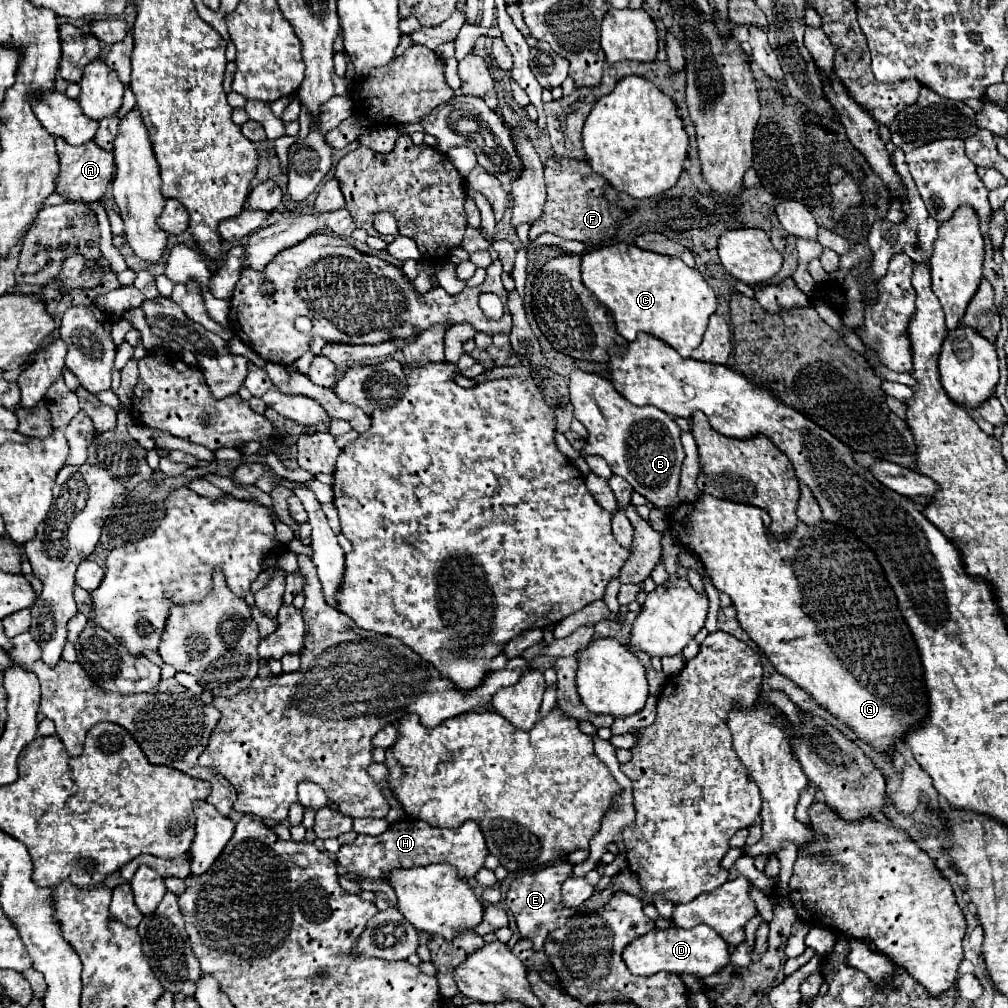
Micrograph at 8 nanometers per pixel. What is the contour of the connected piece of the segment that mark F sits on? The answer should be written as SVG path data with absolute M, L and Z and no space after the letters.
M551 156L551 160L547 160L545 166L545 182L547 182L547 202L541 218L535 224L531 224L529 240L535 240L543 232L551 232L565 240L597 244L603 240L611 240L621 220L625 220L627 216L625 208L613 206L603 198L607 180L591 172L591 166L585 160Z

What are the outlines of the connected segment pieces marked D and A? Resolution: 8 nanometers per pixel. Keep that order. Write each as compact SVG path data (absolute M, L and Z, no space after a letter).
M699 924L691 930L671 926L665 930L653 928L651 932L631 940L623 950L623 960L633 974L641 974L641 976L667 970L677 974L687 972L697 978L703 978L719 972L719 968L723 968L729 962L729 950L727 950L727 942L713 928L705 924Z
M57 138L55 144L57 144L57 156L61 160L61 170L57 176L55 192L65 196L71 202L95 202L95 200L99 200L105 194L107 184L113 178L113 170L115 170L113 154L101 150L95 142L87 142L83 146L71 146L65 140Z

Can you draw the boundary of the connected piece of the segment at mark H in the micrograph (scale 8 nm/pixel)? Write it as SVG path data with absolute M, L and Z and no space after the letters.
M405 818L391 824L389 830L379 836L357 836L353 842L343 844L341 850L337 852L337 860L345 870L373 880L383 880L391 870L397 868L415 868L415 866L429 866L439 862L455 866L461 878L471 878L479 868L483 868L487 854L489 850L483 832L479 824L473 820L467 820L459 828L441 830L429 826L423 820Z

